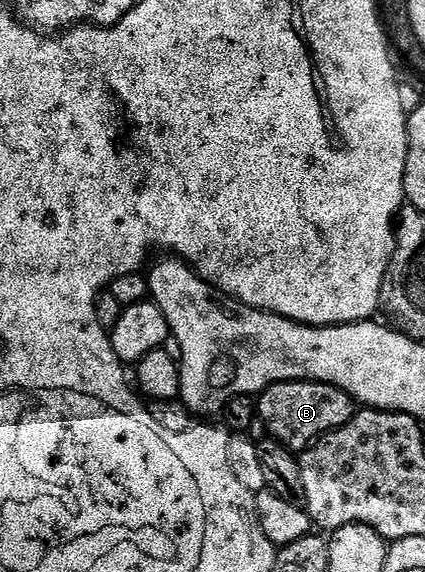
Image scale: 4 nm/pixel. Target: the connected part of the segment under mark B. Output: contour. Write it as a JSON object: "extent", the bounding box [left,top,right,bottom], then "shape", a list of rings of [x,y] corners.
{"extent":[256,382,356,452],"shape":[[[277,382],[257,395],[256,401],[258,418],[266,425],[269,437],[295,452],[310,449],[325,434],[348,424],[356,413],[356,403],[350,395],[323,382]]]}

